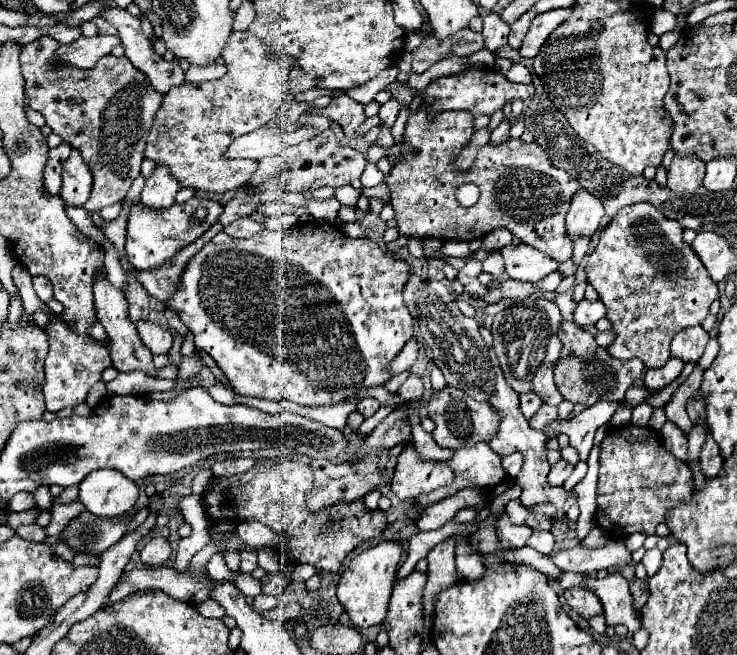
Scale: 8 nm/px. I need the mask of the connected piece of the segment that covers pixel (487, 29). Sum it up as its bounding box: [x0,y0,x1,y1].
[482,14,510,52]

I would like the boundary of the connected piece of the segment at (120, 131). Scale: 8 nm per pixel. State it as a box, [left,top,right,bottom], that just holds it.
[20,36,162,214]

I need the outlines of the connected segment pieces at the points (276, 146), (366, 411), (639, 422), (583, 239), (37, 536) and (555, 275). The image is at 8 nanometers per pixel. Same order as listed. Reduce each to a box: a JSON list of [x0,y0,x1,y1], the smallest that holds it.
[[226,122,318,160],[358,398,380,418],[632,404,652,426],[574,236,590,264],[16,524,46,542],[536,270,564,292]]

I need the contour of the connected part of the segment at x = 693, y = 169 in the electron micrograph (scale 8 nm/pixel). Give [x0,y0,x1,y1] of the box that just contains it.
[668,154,704,194]

